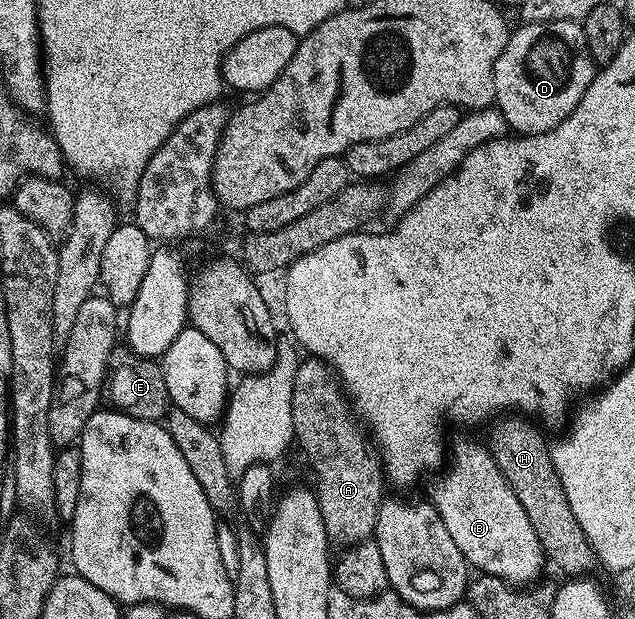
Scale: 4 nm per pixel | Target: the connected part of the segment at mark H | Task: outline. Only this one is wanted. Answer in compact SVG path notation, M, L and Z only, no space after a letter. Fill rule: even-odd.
M513 416L498 417L501 419L489 430L487 445L491 456L515 496L519 496L519 504L523 504L523 512L527 512L535 536L539 536L546 559L554 562L565 576L588 575L595 566L595 555L587 536L583 536L583 528L579 528L579 520L575 520L575 512L571 512L571 504L567 504L567 492L563 492L559 472L555 472L550 443L545 443L528 417L509 417Z

